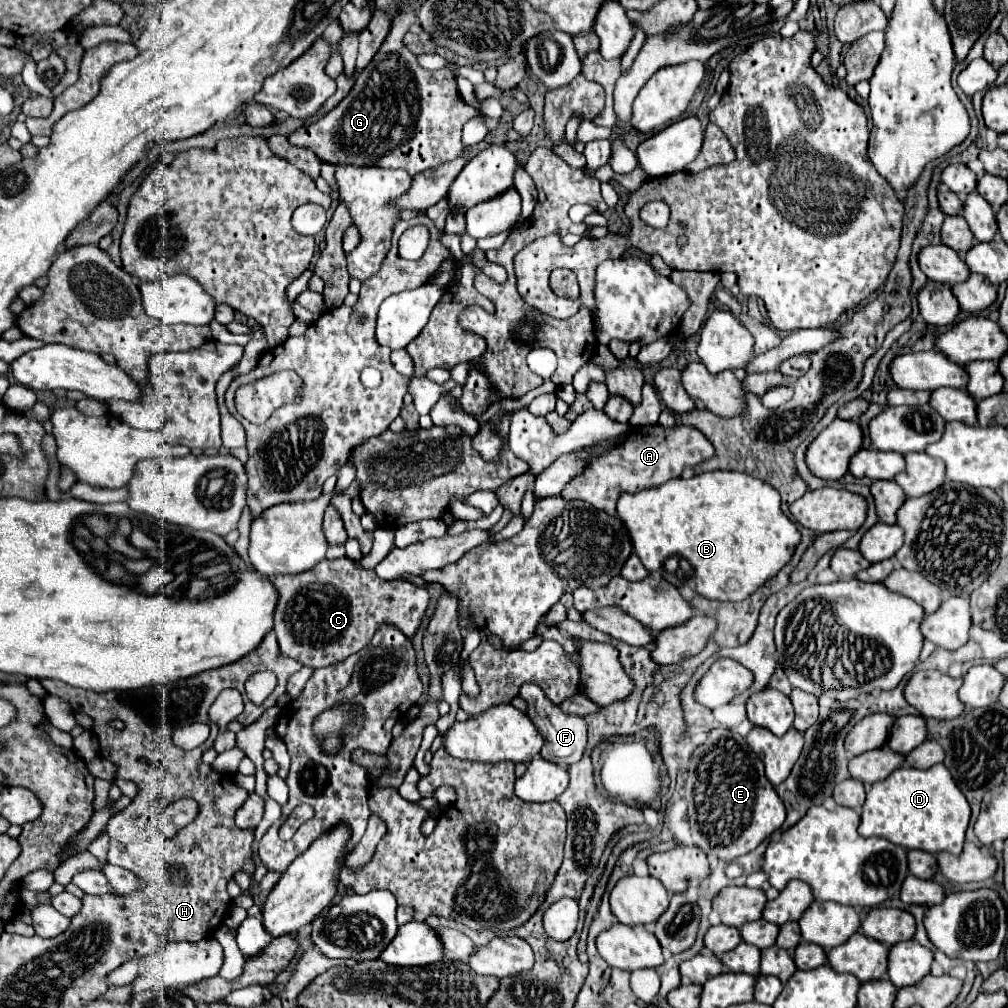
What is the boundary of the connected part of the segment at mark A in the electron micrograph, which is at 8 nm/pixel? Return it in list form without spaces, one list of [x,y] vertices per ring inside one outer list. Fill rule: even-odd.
[[[659,424],[643,426],[643,428],[637,426],[629,430],[623,444],[619,444],[605,456],[593,458],[587,466],[587,472],[565,486],[563,498],[585,500],[595,508],[607,512],[609,516],[615,516],[617,514],[615,506],[623,492],[635,494],[639,490],[661,486],[667,480],[679,478],[685,466],[697,466],[709,460],[709,456],[715,456],[715,448],[709,444],[705,434],[701,434],[697,428],[675,426],[667,430]]]

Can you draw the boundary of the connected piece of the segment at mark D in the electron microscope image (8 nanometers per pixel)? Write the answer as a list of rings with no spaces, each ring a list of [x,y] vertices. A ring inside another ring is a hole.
[[[935,764],[929,770],[897,768],[885,780],[869,786],[859,834],[865,838],[881,836],[907,850],[959,854],[963,850],[969,816],[969,802],[963,792],[959,792],[959,786],[943,764]]]

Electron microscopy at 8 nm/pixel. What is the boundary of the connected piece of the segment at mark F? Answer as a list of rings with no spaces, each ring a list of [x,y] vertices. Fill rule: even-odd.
[[[523,684],[519,696],[523,700],[527,700],[527,704],[529,704],[527,714],[533,720],[533,724],[537,726],[537,730],[541,732],[541,736],[545,738],[545,746],[541,750],[541,756],[545,760],[561,764],[561,766],[577,764],[587,748],[587,722],[585,722],[585,718],[565,714],[559,706],[555,706],[551,700],[547,700],[545,692],[535,684]]]

